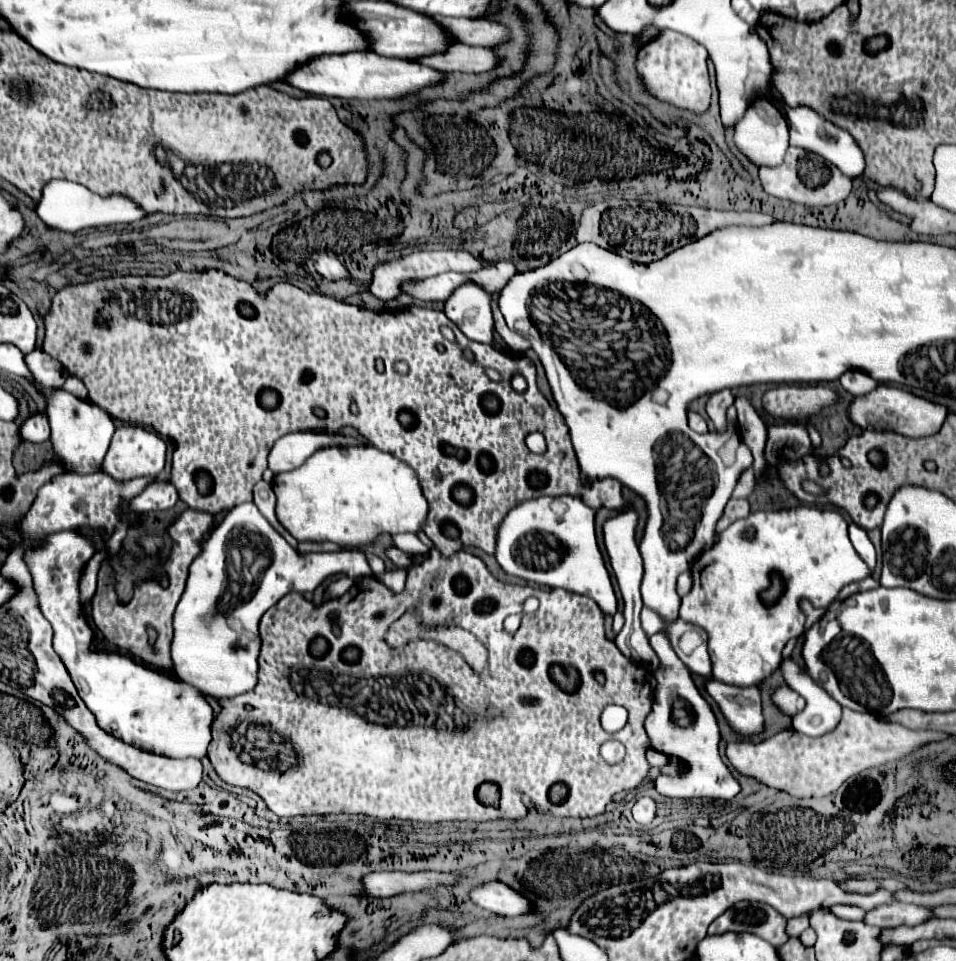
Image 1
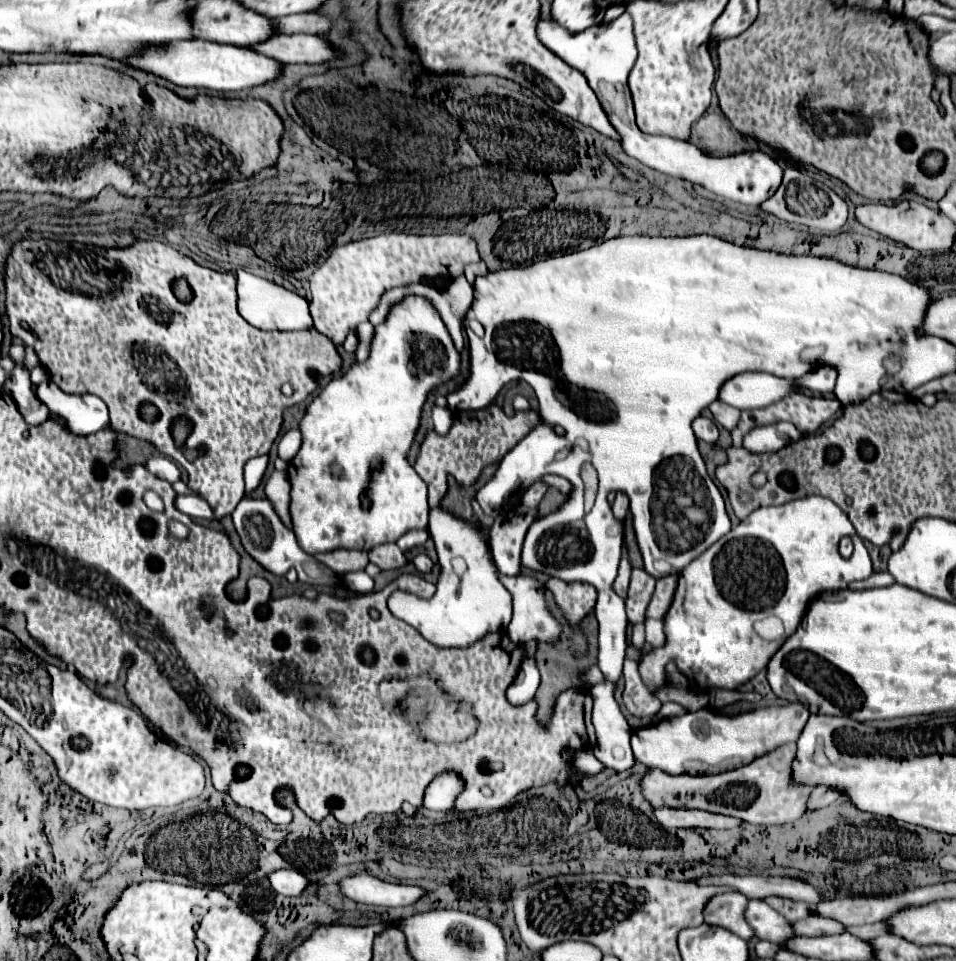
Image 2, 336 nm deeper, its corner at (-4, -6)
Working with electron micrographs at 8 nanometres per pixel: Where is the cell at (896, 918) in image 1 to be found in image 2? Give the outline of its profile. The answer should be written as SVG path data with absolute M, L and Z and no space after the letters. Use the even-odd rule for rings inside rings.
M808 916L792 924L796 936L824 936L824 934L842 934L844 926L836 920L828 920L822 916Z

